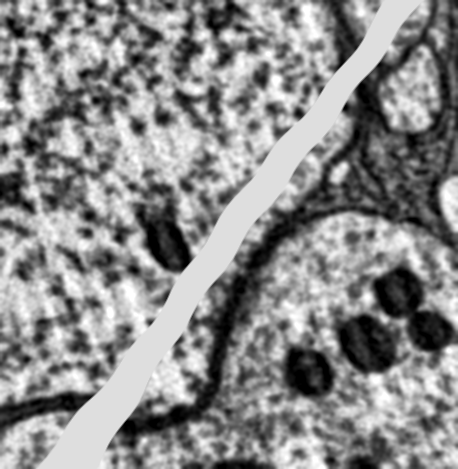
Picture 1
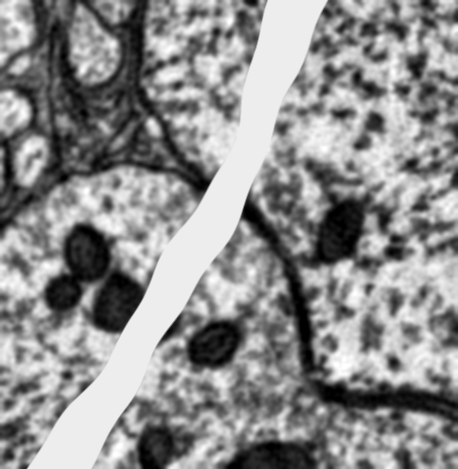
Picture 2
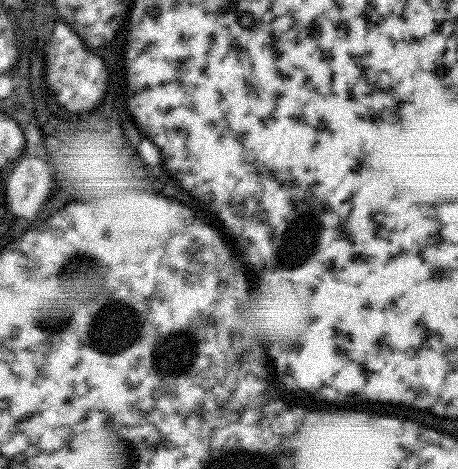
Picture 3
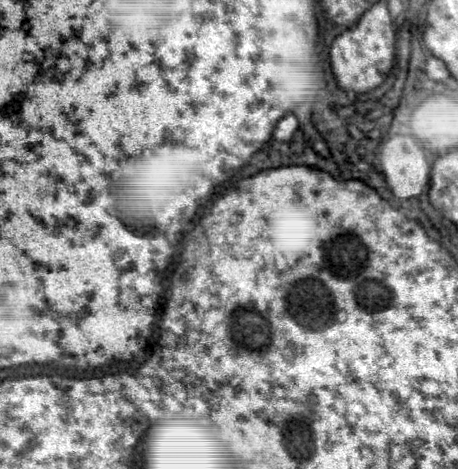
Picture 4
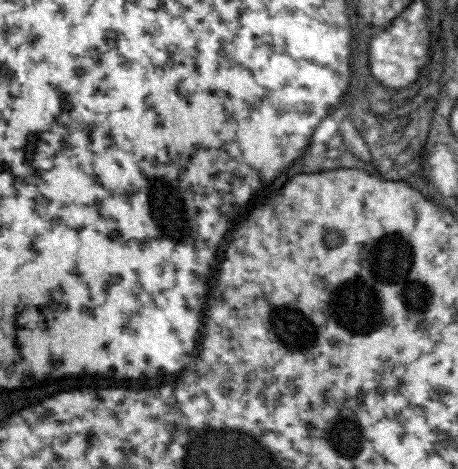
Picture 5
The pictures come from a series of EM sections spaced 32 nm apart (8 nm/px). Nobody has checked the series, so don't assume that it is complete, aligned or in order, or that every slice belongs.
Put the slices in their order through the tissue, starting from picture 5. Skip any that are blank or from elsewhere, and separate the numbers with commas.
5, 2, 3, 4, 1

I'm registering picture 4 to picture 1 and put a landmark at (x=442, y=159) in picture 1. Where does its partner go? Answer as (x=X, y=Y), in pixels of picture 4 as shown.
(x=386, y=119)

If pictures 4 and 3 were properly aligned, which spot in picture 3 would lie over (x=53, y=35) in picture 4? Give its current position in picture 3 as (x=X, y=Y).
(x=387, y=75)

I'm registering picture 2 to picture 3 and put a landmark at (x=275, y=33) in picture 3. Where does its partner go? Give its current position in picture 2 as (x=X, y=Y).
(x=327, y=32)

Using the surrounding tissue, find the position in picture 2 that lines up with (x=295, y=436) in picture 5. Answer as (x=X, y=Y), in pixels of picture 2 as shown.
(x=205, y=447)

